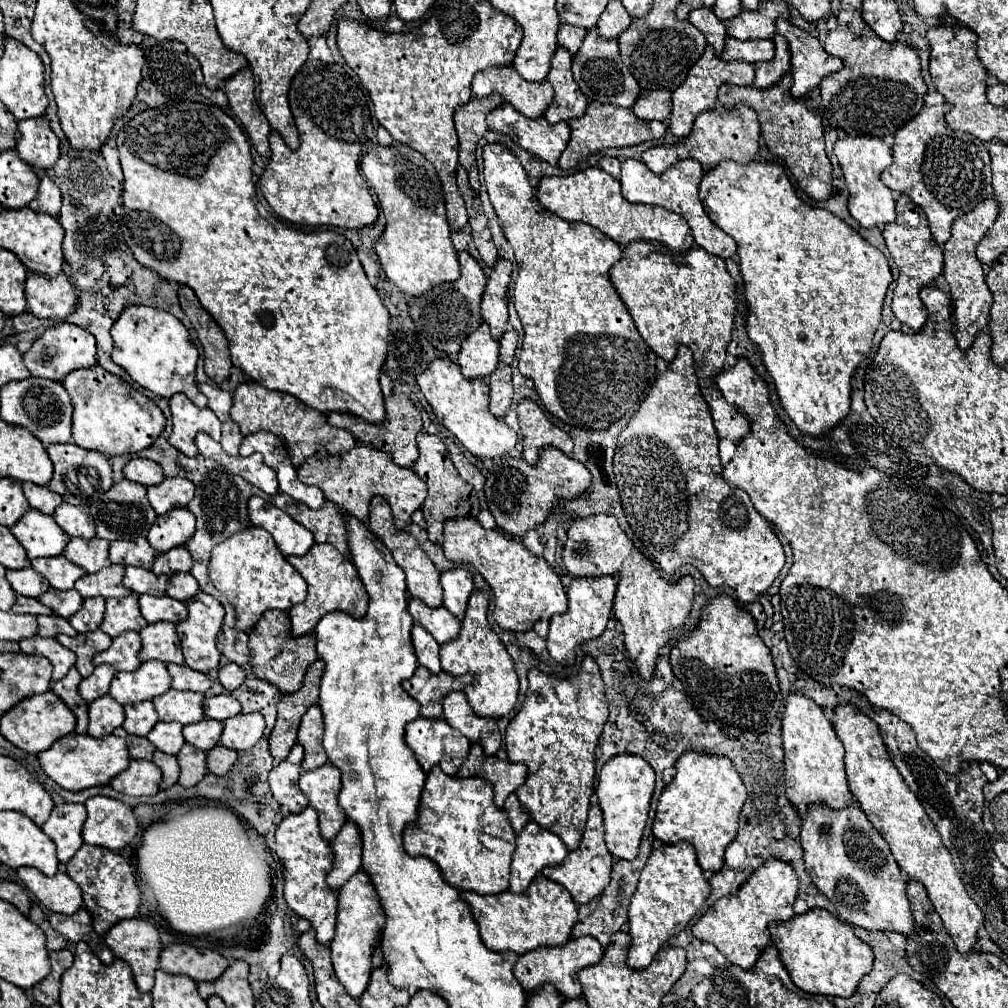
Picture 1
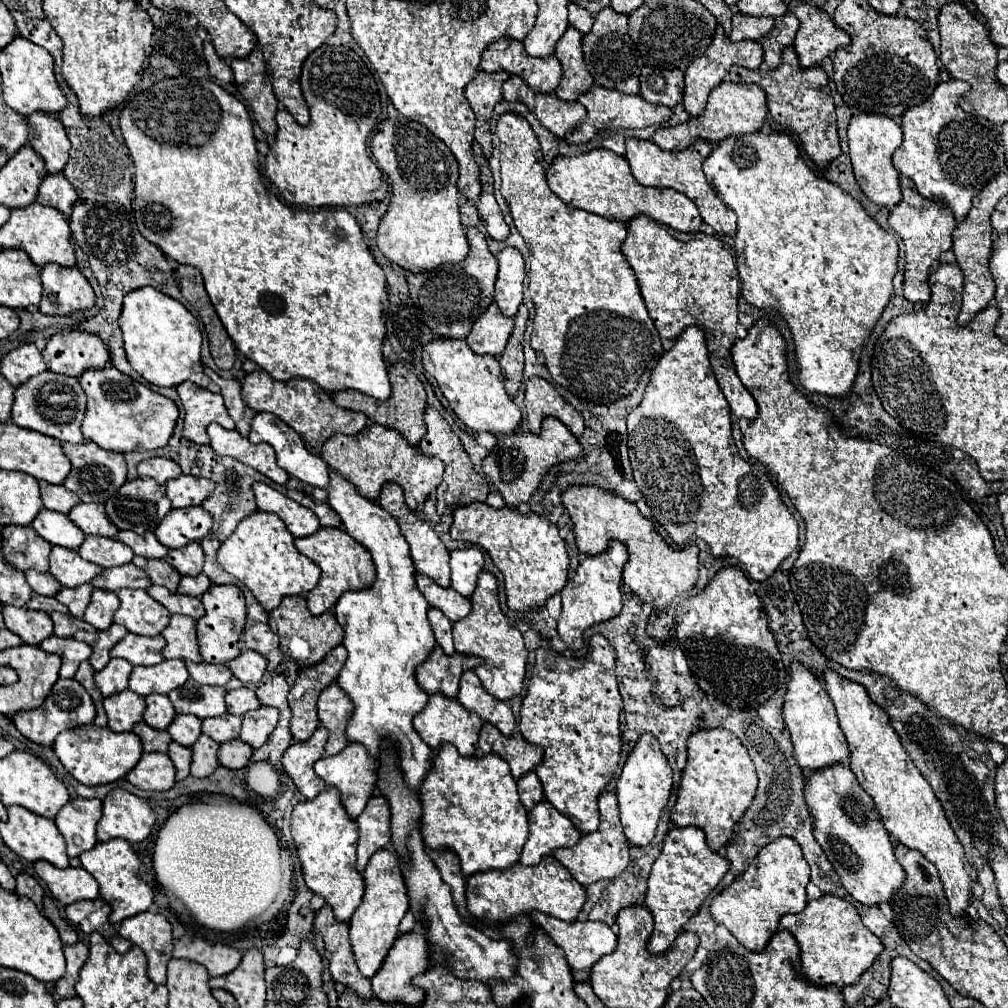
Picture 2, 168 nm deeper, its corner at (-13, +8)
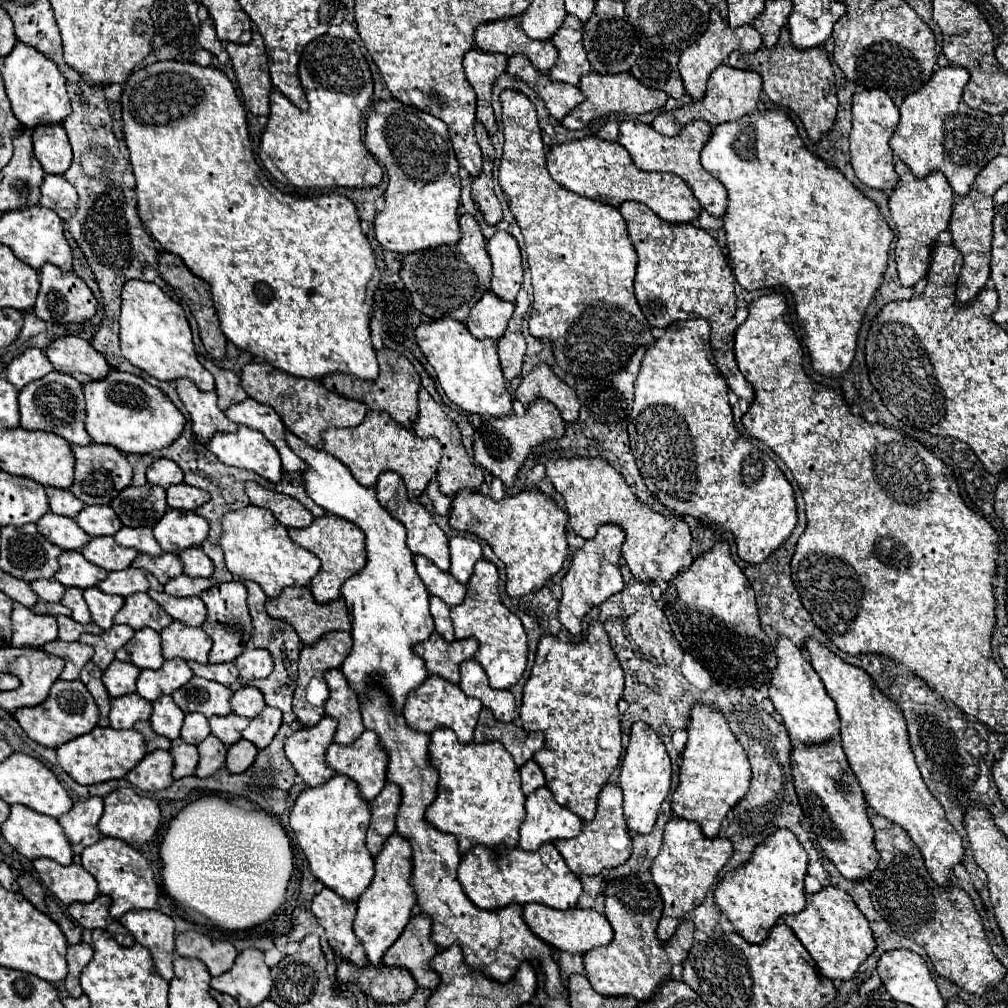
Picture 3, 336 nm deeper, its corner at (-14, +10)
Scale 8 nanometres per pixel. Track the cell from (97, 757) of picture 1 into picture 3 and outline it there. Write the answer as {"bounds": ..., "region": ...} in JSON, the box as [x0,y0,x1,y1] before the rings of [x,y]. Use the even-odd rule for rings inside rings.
{"bounds":[57,727,147,785],"region":[[[95,727],[91,733],[67,741],[63,747],[57,747],[59,765],[79,783],[79,785],[97,785],[111,779],[123,779],[143,757],[147,755],[145,741],[139,731],[115,731],[111,727]]]}

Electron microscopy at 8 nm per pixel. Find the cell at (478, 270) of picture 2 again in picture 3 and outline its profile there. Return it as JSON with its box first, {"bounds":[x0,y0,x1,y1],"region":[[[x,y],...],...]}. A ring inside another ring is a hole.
{"bounds":[401,213,491,323],"region":[[[465,213],[459,217],[461,239],[455,245],[439,245],[425,251],[407,253],[401,261],[401,279],[411,291],[415,309],[427,319],[439,319],[445,315],[455,317],[465,323],[467,313],[479,301],[479,297],[489,289],[491,281],[491,261],[485,249],[485,237],[473,215]]]}

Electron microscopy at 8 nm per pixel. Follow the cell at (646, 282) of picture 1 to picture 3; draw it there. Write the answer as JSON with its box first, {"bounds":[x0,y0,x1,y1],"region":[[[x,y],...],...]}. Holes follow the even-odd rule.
{"bounds":[619,201,753,401],"region":[[[625,201],[619,205],[619,211],[627,221],[629,237],[639,255],[635,297],[649,325],[665,329],[683,319],[707,319],[711,325],[713,355],[729,389],[739,399],[753,401],[753,387],[741,375],[733,355],[733,333],[737,329],[737,295],[733,291],[735,277],[719,243],[705,229],[697,229],[691,223],[667,223],[659,219],[645,203],[639,201]]]}

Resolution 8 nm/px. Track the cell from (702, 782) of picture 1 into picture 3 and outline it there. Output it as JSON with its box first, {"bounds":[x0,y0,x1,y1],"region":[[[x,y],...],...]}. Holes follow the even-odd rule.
{"bounds":[671,703,751,839],"region":[[[695,703],[687,725],[687,735],[689,739],[681,753],[683,761],[679,767],[679,785],[673,793],[671,809],[677,817],[699,823],[703,835],[711,839],[719,833],[727,811],[749,791],[751,767],[743,747],[731,733],[721,711],[703,703]]]}

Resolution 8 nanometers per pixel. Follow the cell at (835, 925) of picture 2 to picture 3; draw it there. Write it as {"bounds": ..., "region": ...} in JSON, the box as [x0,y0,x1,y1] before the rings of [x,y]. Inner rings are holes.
{"bounds":[783,887,875,979],"region":[[[823,887],[821,891],[807,895],[805,909],[797,915],[785,915],[783,919],[809,951],[821,975],[829,979],[851,979],[859,965],[875,951],[875,939],[869,929],[869,921],[857,909],[851,895],[837,887]]]}

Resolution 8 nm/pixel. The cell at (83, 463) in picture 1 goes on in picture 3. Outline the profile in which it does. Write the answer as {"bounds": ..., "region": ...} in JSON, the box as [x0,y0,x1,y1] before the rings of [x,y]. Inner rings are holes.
{"bounds":[71,443,133,505],"region":[[[91,443],[87,447],[73,445],[75,455],[75,481],[71,485],[71,493],[81,499],[85,505],[111,505],[111,501],[131,483],[133,471],[127,457],[115,449],[113,445],[99,445]]]}

